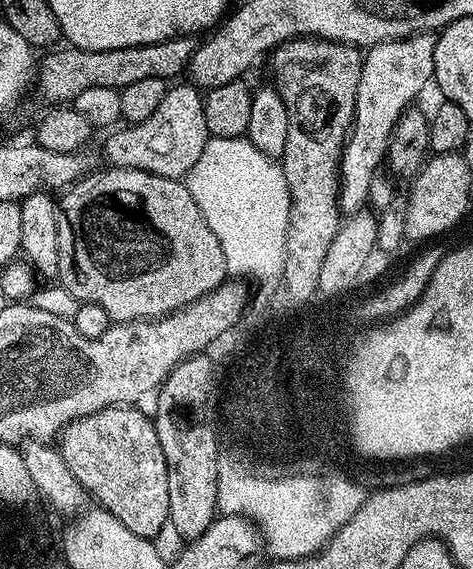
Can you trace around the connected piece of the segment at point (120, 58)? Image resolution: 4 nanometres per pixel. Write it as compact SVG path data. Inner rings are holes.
M179 36L153 44L126 46L118 50L82 50L71 46L60 46L49 51L45 55L49 56L44 61L42 59L39 61L38 86L40 84L41 94L46 99L52 100L48 102L75 102L78 94L82 94L82 90L94 90L94 86L106 86L119 90L132 85L133 82L138 82L141 78L162 78L171 81L172 76L178 75L179 72L181 75L187 69L190 58L196 53L196 45L197 41L192 36Z

